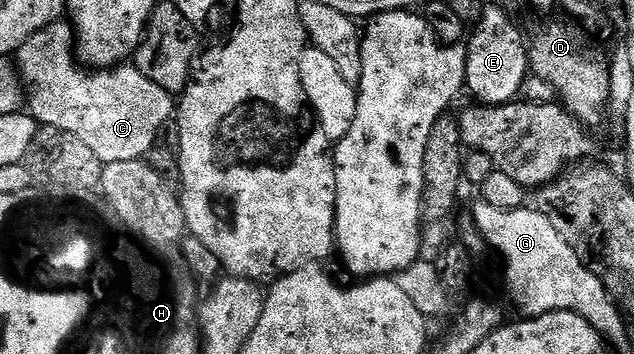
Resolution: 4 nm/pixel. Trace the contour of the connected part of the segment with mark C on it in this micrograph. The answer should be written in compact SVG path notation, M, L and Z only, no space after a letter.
M65 19L32 34L32 38L28 38L28 42L18 48L16 63L18 72L22 75L22 86L26 89L29 115L39 125L57 128L60 132L80 138L80 142L89 146L92 154L96 154L96 158L100 158L103 165L143 159L159 143L158 135L161 134L162 127L169 120L171 123L176 112L175 97L156 86L156 82L152 82L144 74L140 74L136 67L119 66L113 70L98 70L93 74L87 71L76 55L74 29Z

